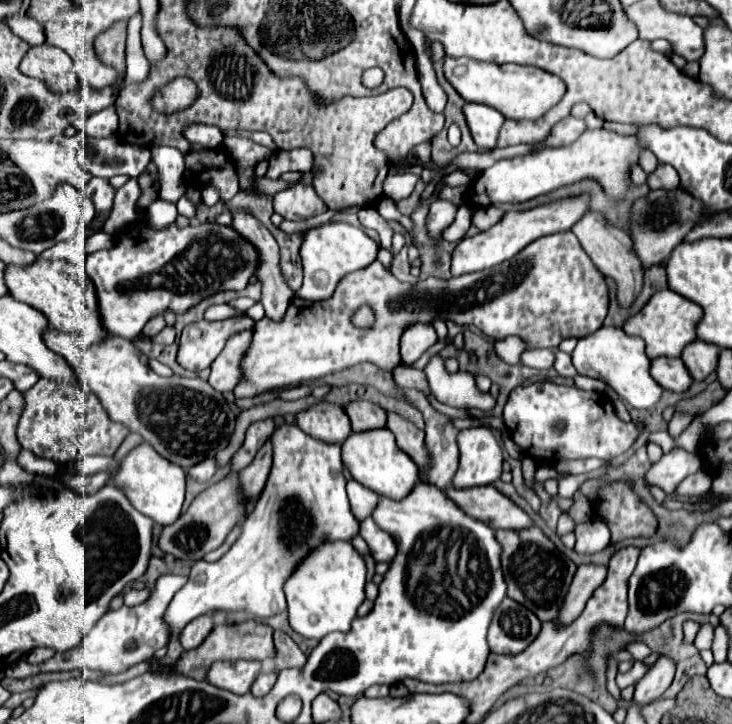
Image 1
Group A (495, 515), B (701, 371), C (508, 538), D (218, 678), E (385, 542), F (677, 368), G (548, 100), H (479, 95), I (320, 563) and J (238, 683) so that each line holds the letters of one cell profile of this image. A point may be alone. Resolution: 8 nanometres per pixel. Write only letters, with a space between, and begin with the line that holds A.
A
B
C
D J
E
F
G H
I

